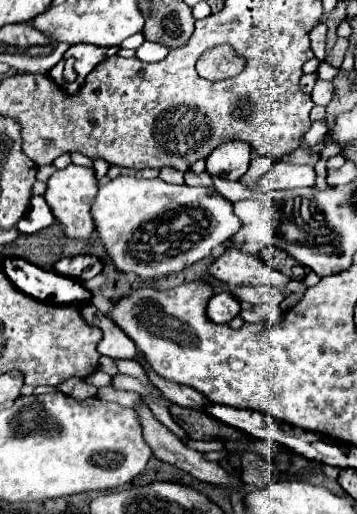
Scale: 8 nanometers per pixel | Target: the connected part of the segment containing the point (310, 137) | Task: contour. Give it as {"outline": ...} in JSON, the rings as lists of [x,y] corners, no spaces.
{"outline":[[[323,121],[313,123],[313,127],[311,127],[309,133],[305,135],[305,145],[307,145],[307,147],[309,147],[309,145],[317,145],[317,141],[319,141],[321,137],[325,137],[325,133],[327,133],[327,125],[325,125]]]}

